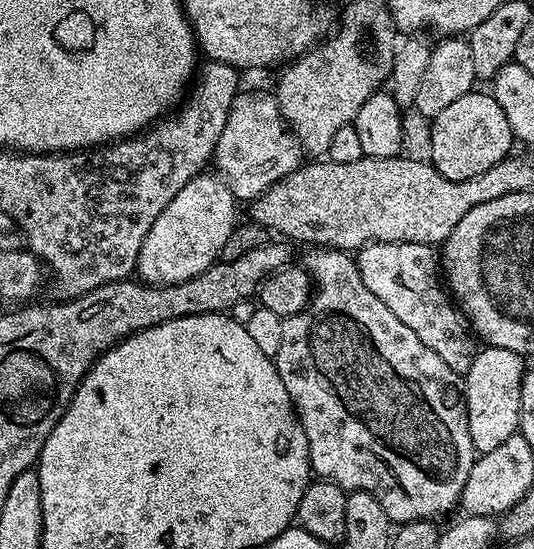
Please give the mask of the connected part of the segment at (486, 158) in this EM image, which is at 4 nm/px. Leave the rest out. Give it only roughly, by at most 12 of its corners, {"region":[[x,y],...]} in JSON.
{"region":[[473,91],[431,118],[430,164],[474,179],[513,152],[491,92]]}

